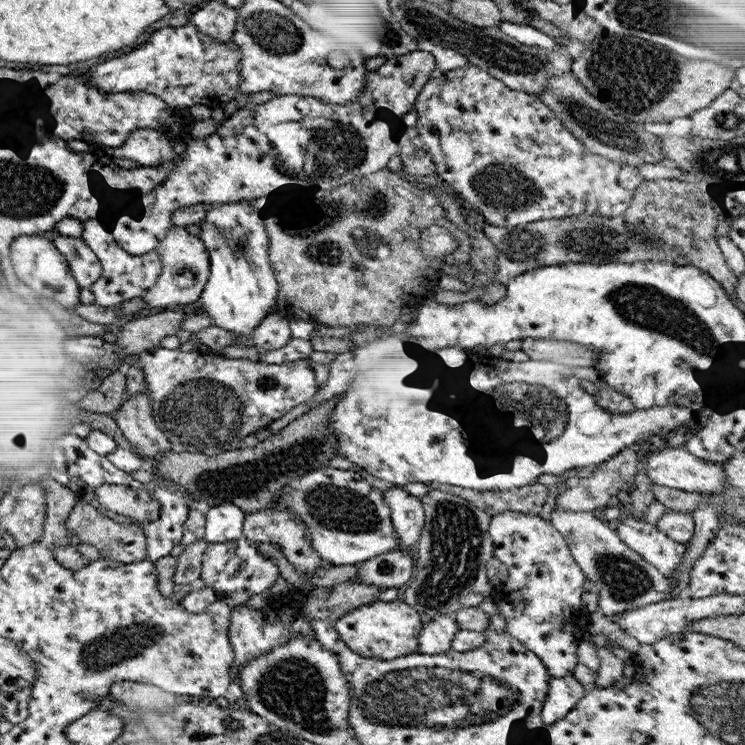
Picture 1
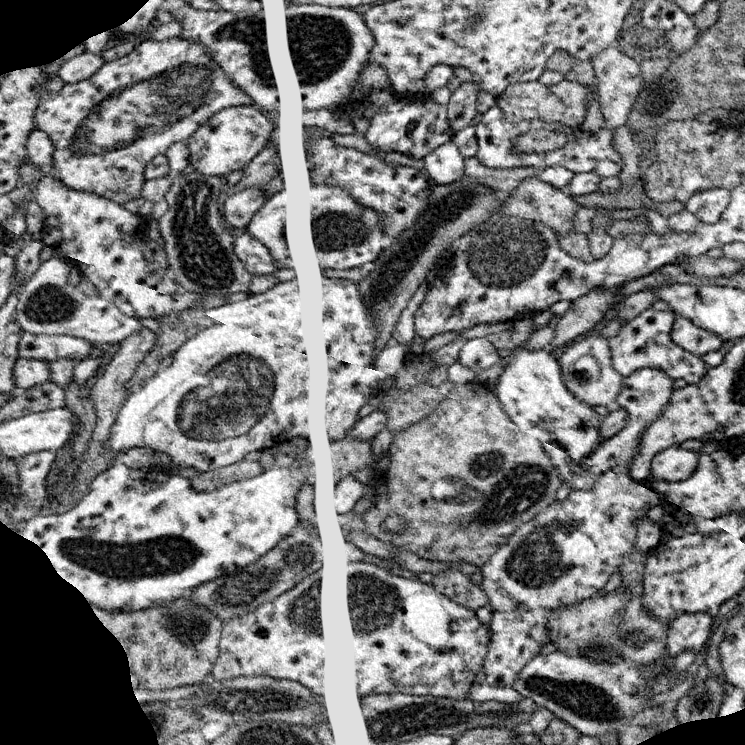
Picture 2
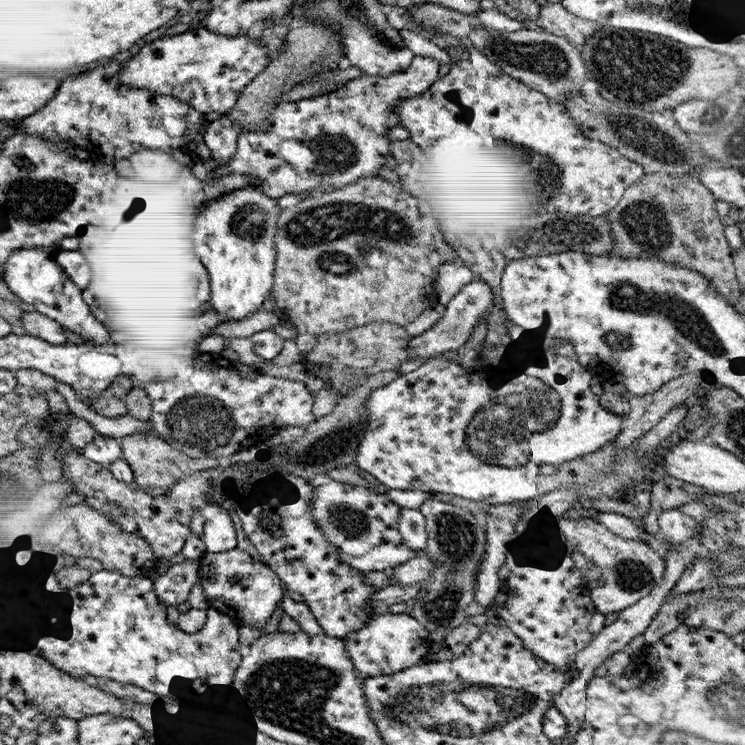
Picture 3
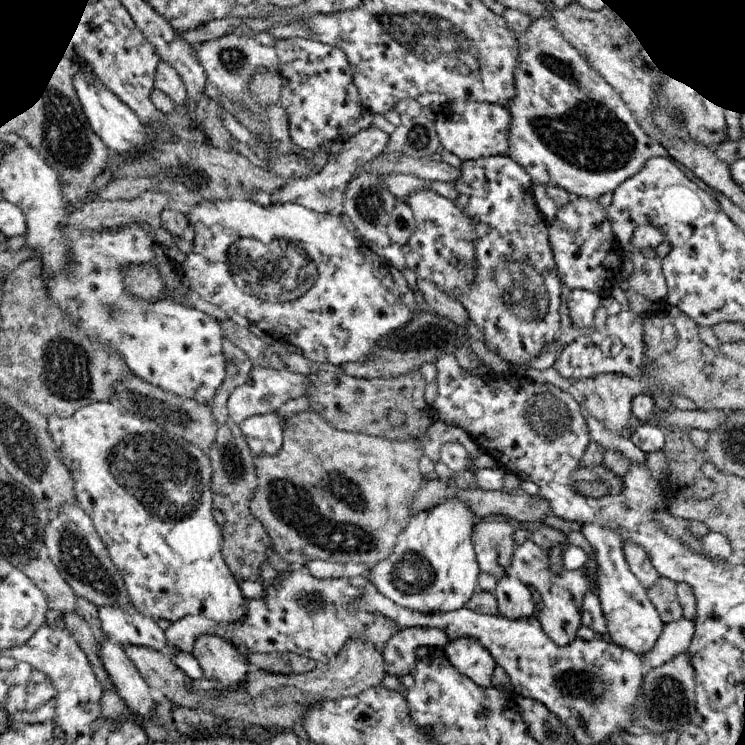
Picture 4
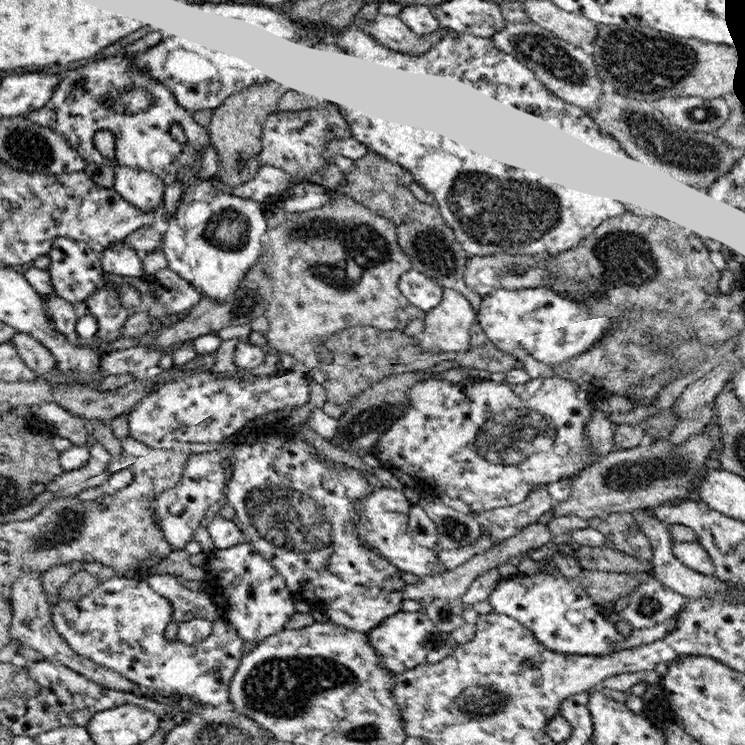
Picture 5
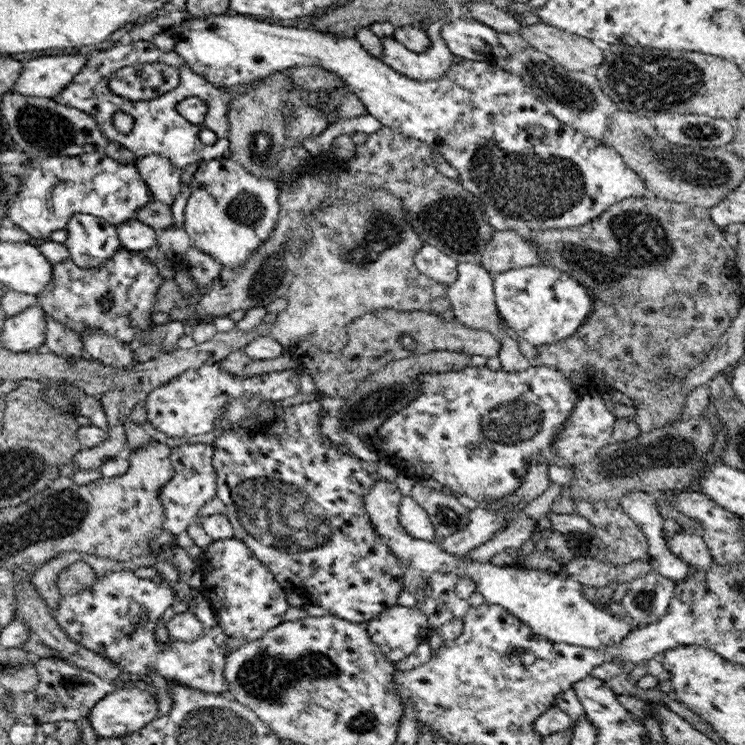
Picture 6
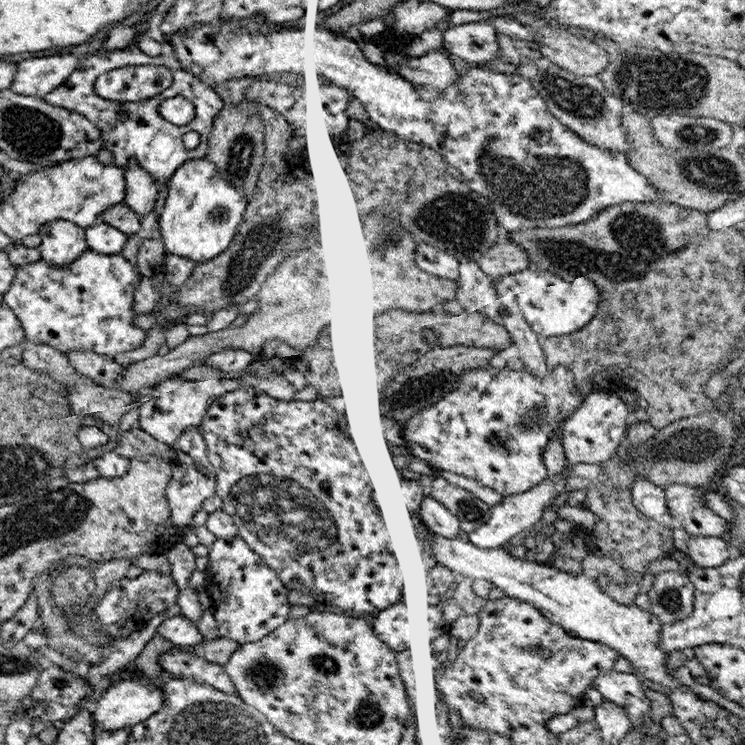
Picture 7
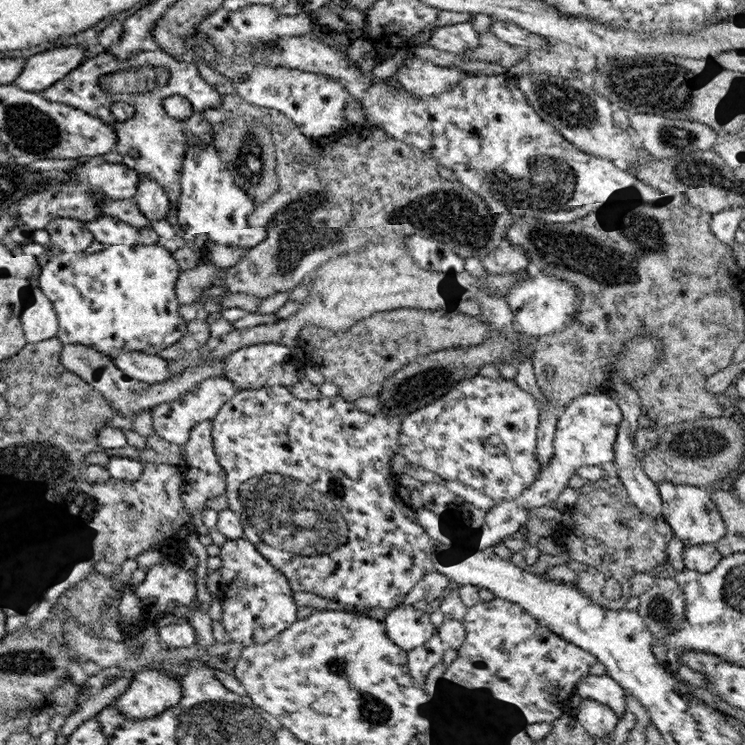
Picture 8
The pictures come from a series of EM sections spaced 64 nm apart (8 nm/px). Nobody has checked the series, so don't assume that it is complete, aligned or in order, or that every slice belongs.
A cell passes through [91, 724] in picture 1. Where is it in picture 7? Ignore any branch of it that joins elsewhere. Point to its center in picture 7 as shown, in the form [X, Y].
[127, 702]

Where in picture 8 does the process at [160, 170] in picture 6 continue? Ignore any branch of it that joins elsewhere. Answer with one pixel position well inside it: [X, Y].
[150, 196]

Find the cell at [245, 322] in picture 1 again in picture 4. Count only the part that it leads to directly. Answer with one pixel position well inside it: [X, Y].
[433, 568]

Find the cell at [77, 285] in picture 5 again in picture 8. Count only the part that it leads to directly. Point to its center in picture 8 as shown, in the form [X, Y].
[70, 237]

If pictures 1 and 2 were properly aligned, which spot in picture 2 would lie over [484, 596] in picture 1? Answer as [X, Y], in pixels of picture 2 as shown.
[151, 218]

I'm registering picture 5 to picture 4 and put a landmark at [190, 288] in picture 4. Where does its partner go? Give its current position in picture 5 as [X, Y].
[579, 379]

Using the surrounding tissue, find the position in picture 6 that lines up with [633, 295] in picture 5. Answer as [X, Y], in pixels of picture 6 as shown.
[651, 276]

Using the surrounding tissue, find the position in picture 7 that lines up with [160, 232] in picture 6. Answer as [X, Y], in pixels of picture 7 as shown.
[134, 237]

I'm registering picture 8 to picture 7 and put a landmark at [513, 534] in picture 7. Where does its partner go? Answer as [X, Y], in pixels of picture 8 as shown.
[502, 538]

